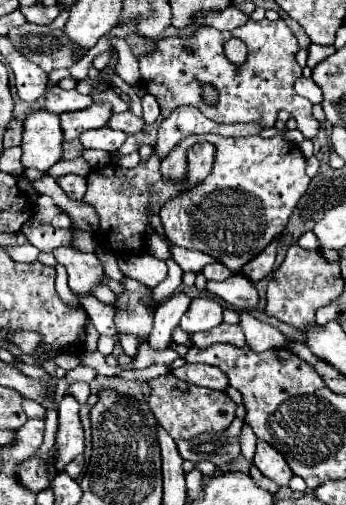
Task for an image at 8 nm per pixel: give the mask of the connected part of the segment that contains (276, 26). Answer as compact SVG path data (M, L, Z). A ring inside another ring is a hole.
M247 20L243 26L231 32L219 32L203 26L191 36L161 38L155 42L155 48L149 54L139 58L139 70L145 90L159 102L163 118L169 118L177 106L191 104L197 106L213 122L259 124L263 130L267 130L275 126L277 114L287 110L297 120L297 128L303 132L303 136L313 138L319 128L319 122L311 114L313 104L307 98L297 96L293 90L295 82L303 76L303 68L295 62L297 52L297 38L285 20ZM229 38L239 38L247 44L249 54L245 64L237 66L223 54L223 44ZM203 84L217 88L219 98L215 104L207 104L203 100Z

